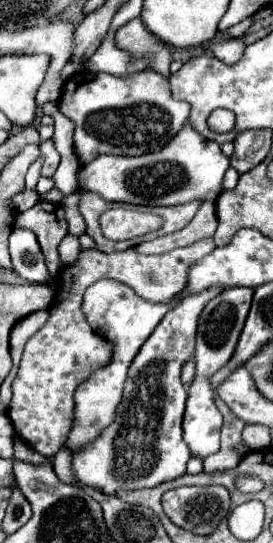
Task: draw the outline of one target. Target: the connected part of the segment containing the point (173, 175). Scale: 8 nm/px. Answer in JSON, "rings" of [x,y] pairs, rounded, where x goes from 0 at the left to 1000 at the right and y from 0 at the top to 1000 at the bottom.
{"rings":[[[685,223],[670,238],[582,278],[538,285],[451,289],[451,285],[355,285],[333,300],[311,300],[282,315],[282,352],[245,359],[223,378],[253,407],[253,429],[275,436],[311,425],[282,425],[282,374],[304,355],[355,355],[377,366],[487,374],[487,378],[663,378],[700,366],[788,366],[817,344],[817,322],[839,311],[839,289],[824,289],[802,267],[751,256]]]}

